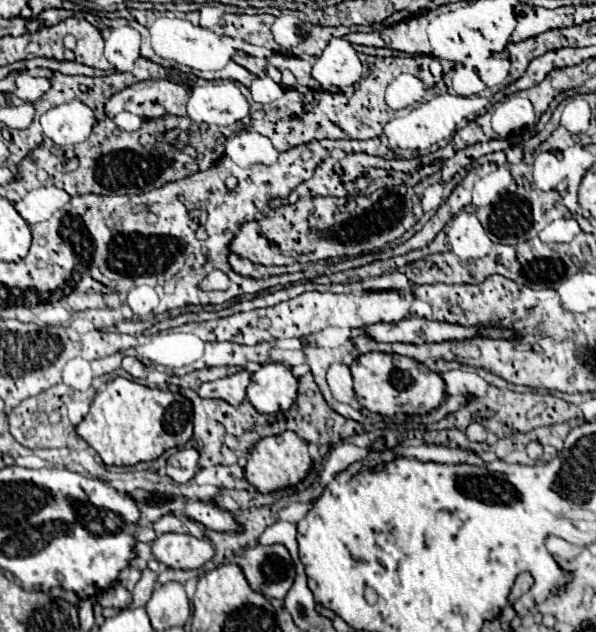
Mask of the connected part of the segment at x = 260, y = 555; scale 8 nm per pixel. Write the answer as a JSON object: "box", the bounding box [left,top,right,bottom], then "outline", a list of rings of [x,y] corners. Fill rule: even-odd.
{"box":[237,545,295,599],"outline":[[[285,545],[247,547],[237,559],[251,589],[265,597],[283,599],[295,581],[295,569]]]}

